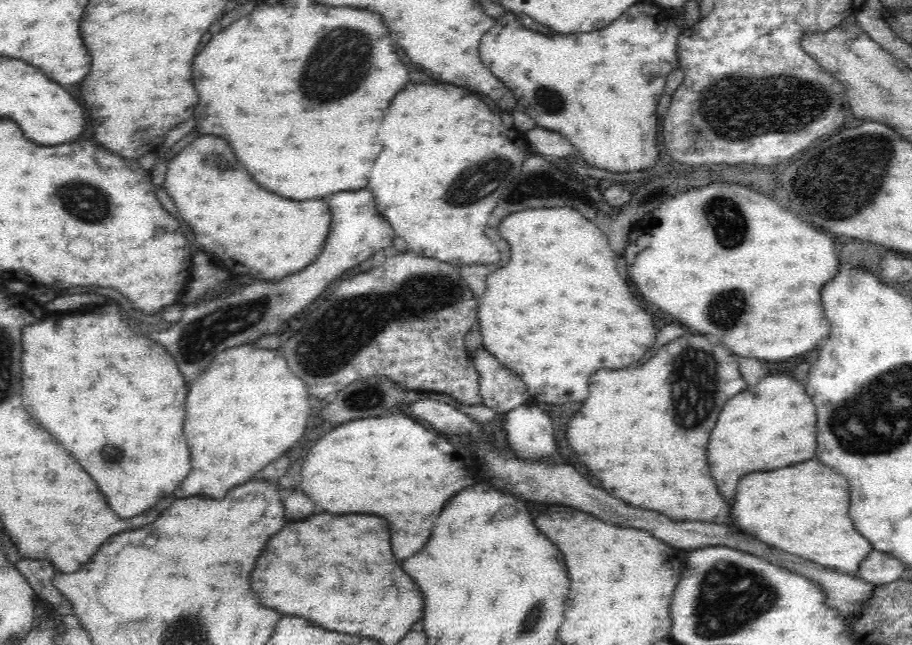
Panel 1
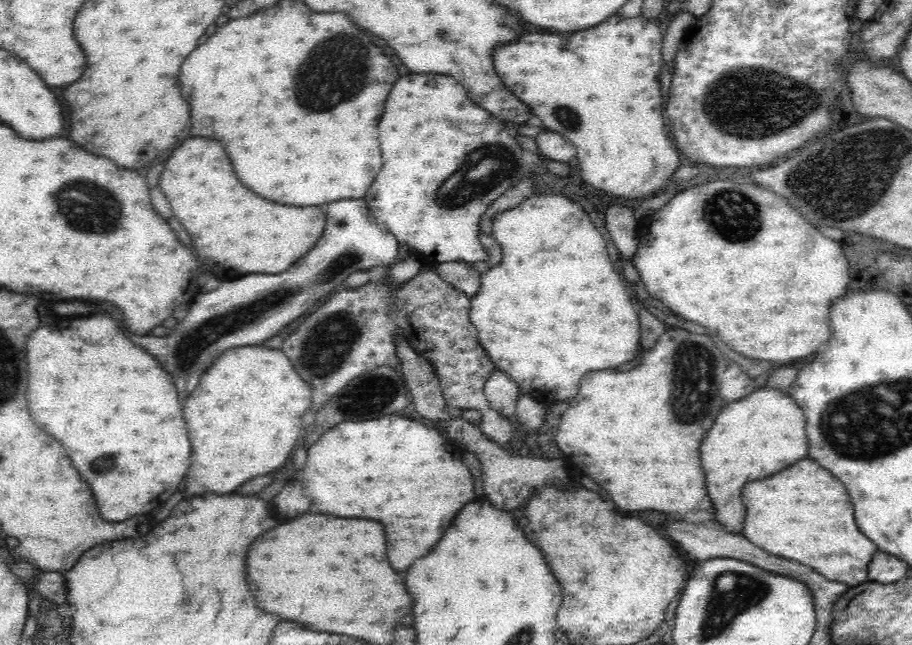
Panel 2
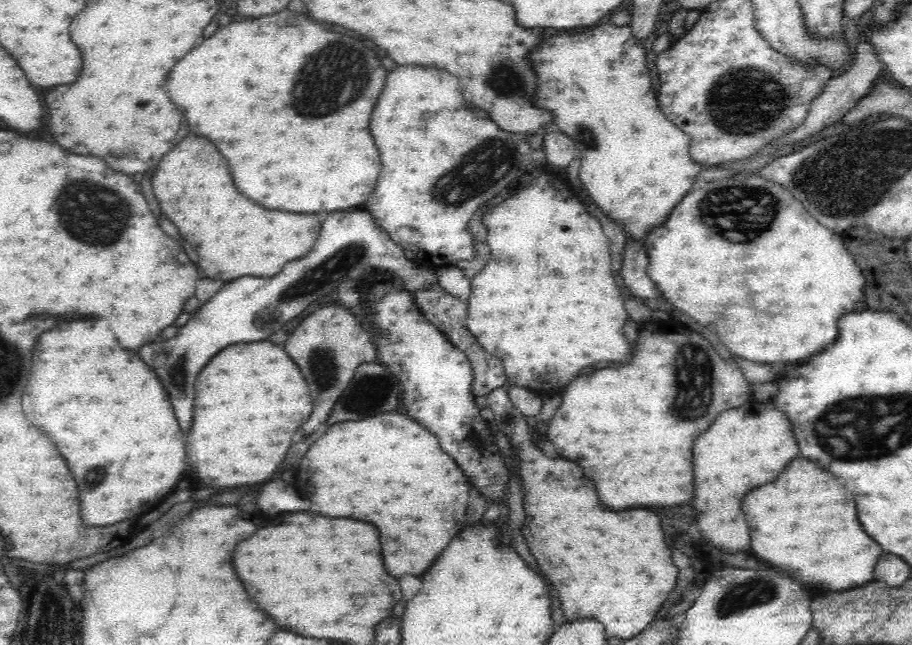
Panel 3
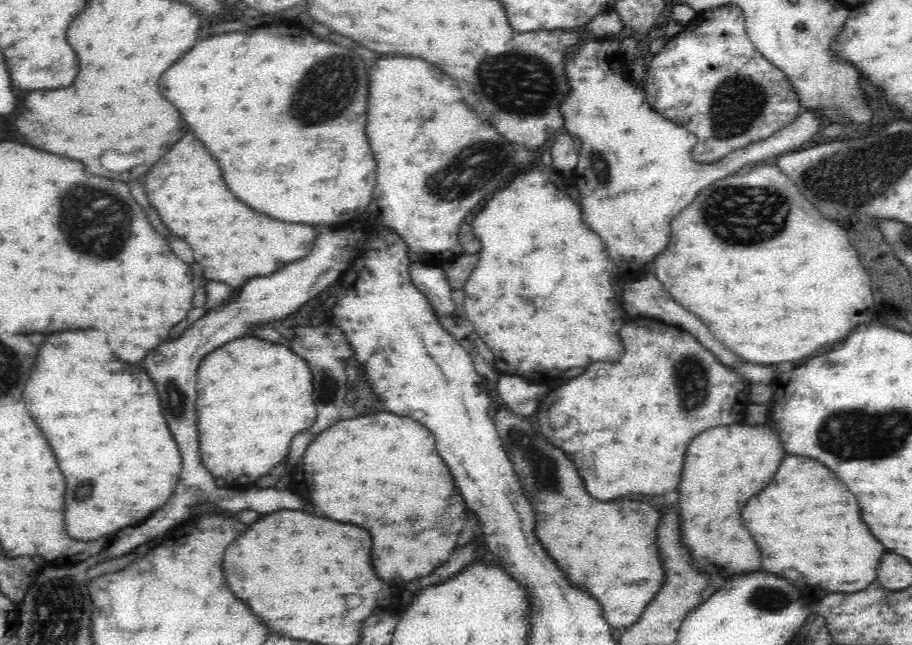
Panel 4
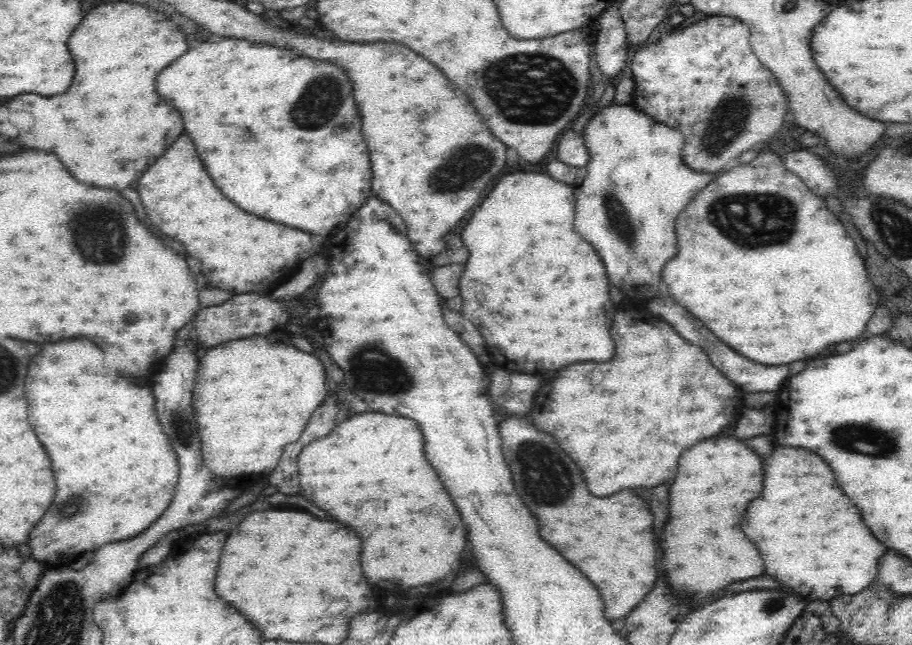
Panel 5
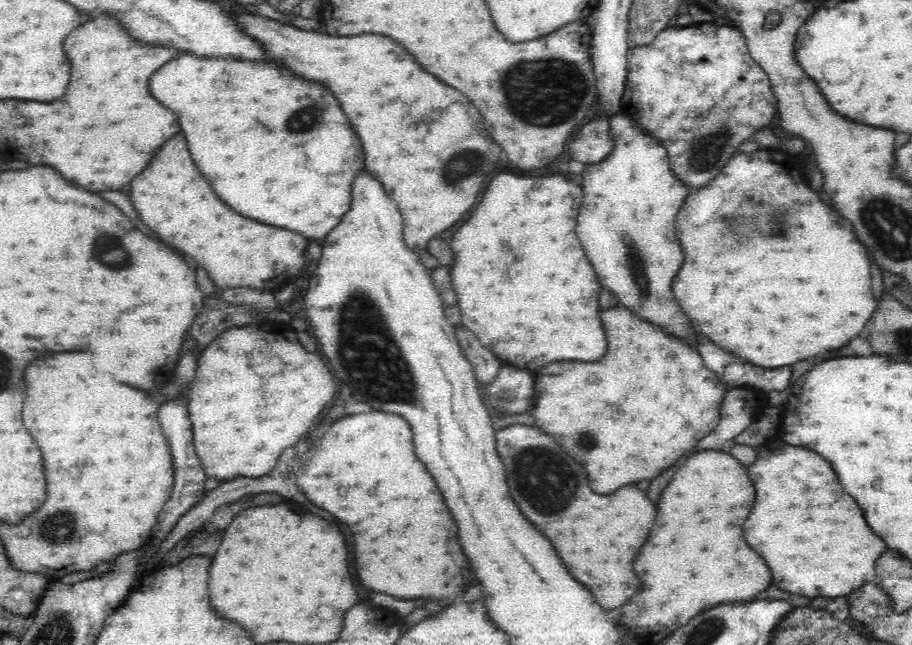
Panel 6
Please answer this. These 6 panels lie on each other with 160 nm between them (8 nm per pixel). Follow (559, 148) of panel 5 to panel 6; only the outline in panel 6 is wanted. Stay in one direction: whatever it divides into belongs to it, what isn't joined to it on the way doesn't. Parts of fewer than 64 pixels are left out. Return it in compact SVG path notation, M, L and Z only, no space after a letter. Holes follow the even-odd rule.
M602 112L602 116L589 120L579 128L576 134L570 136L568 153L572 160L582 162L584 165L592 165L606 158L606 154L612 150L612 137L610 137L608 128L608 118L610 118L610 114L603 114Z

